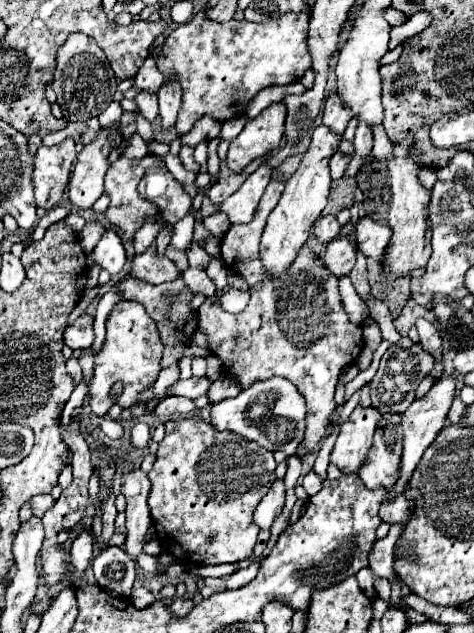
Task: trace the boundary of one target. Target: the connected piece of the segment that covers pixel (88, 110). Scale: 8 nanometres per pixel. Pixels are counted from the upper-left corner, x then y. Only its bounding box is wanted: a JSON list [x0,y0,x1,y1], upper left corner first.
[53,33,117,121]

